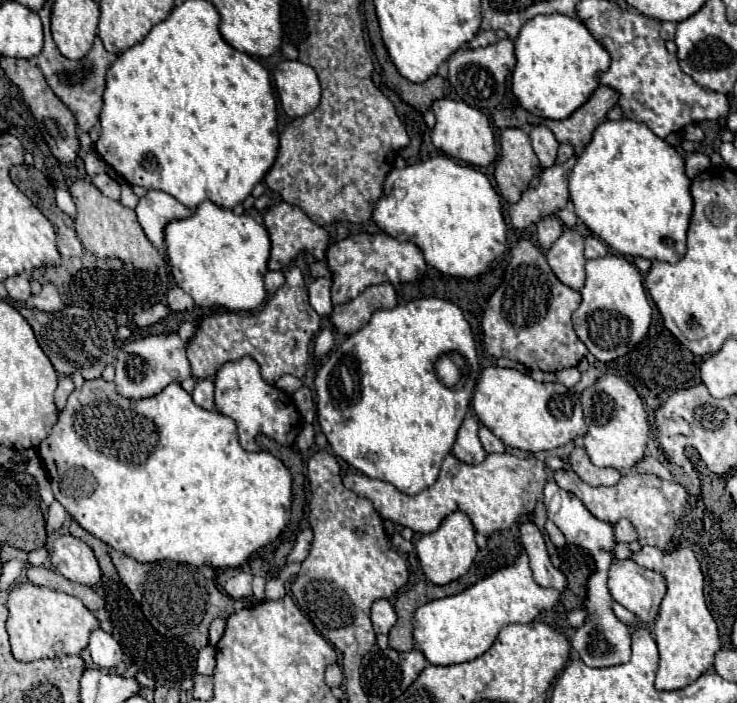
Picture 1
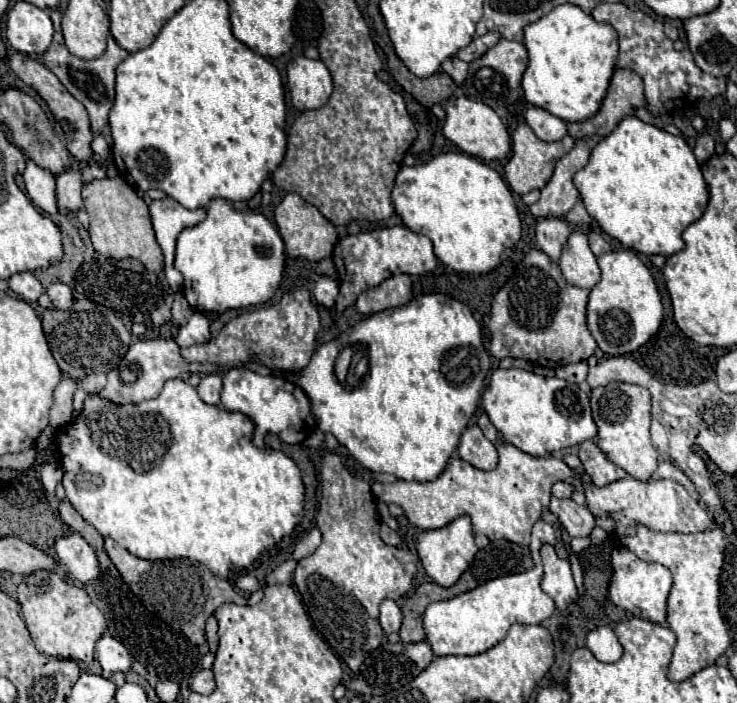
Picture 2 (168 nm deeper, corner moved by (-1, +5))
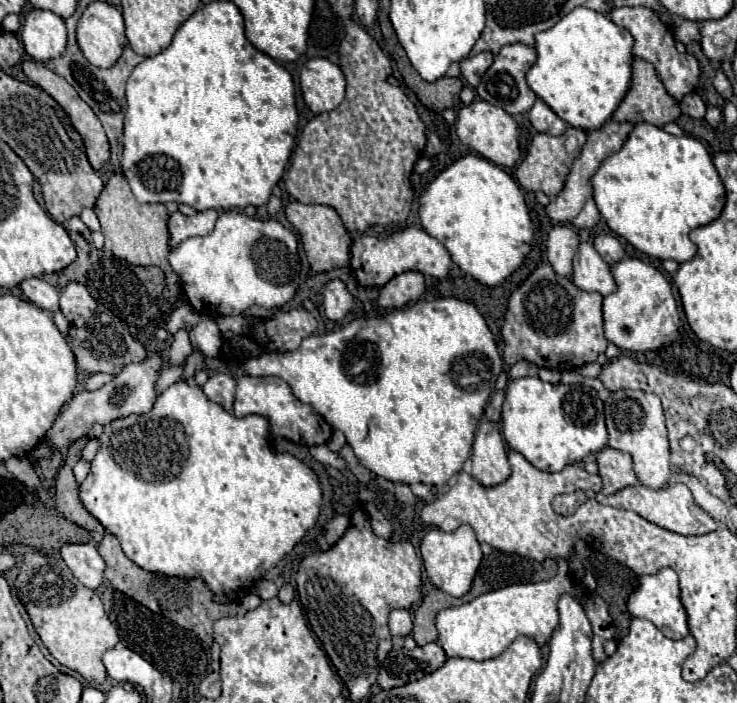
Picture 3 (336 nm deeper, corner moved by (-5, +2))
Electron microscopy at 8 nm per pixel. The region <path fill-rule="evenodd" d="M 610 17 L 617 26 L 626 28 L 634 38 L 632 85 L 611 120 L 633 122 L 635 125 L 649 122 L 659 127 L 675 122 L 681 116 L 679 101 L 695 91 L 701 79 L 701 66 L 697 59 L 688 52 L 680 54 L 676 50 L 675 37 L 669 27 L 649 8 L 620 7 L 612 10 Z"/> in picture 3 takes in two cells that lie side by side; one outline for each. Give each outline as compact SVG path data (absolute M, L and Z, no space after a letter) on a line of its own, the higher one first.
M642 6L620 7L612 10L610 17L617 26L626 28L632 34L634 38L633 57L642 58L654 66L671 97L680 101L683 96L690 95L697 89L699 79L701 79L701 66L690 53L680 54L676 50L675 37L653 10Z
M633 57L631 70L633 72L631 88L620 106L614 111L611 120L633 122L635 125L649 122L649 124L659 127L663 127L669 122L675 122L681 116L679 101L671 97L670 93L666 91L662 79L658 76L654 66L642 58Z

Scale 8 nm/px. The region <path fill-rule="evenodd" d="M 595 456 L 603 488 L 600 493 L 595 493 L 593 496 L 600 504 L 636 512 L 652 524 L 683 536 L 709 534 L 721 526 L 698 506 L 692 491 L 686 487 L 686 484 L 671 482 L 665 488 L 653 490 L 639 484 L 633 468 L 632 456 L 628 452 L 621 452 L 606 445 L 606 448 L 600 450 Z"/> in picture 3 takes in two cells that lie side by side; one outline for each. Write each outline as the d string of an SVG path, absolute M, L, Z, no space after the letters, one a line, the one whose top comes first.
M606 445L595 454L599 476L603 482L602 494L610 496L622 488L634 486L639 480L634 472L632 456Z
M671 482L665 488L653 490L653 488L647 488L647 486L638 483L634 486L622 488L622 490L618 490L618 492L610 496L605 496L601 491L593 496L600 504L636 512L636 514L649 520L652 524L656 524L656 526L660 526L660 528L665 530L670 530L670 532L675 534L683 534L683 536L709 534L709 532L719 529L721 526L703 508L698 506L692 491L686 487L686 484Z

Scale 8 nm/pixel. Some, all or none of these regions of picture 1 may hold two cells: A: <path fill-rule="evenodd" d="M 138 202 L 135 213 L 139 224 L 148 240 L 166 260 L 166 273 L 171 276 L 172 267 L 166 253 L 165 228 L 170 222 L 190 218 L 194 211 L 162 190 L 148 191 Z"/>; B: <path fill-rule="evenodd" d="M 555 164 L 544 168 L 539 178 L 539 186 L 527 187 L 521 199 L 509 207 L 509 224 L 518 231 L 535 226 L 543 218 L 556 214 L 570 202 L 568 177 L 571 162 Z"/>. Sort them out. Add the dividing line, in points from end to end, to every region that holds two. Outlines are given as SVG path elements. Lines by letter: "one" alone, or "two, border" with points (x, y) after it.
A: one
B: one

